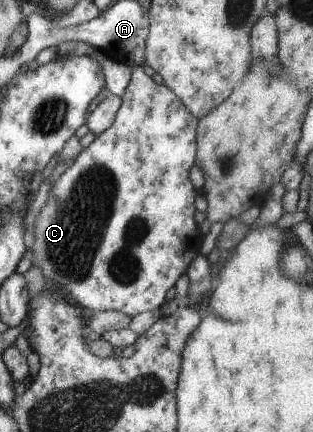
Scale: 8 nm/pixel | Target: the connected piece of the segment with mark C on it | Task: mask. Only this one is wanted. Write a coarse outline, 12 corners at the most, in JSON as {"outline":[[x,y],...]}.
{"outline":[[143,65],[34,219],[86,314],[159,309],[199,253],[196,117]]}

